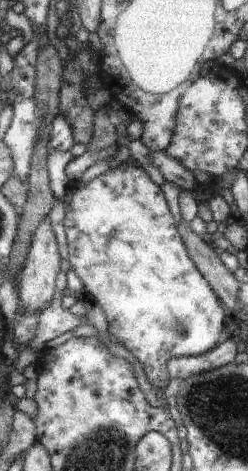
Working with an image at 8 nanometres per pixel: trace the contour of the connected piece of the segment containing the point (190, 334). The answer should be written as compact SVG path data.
M124 162L118 167L107 169L103 174L97 175L84 186L76 189L72 194L72 199L65 211L64 228L68 244L69 263L76 275L82 280L86 293L89 296L89 304L98 303L105 315L107 322L107 331L115 341L121 344L129 354L133 356L135 362L138 362L145 375L145 378L151 386L160 387L159 378L163 378L163 361L170 358L193 357L199 356L211 350L219 343L219 338L223 336L224 328L223 316L226 313L223 305L214 292L211 290L209 283L201 276L200 271L195 268L191 262L183 242L179 238L175 226L175 220L171 212L167 210L167 204L159 192L159 188L147 178L147 174L137 164Z

